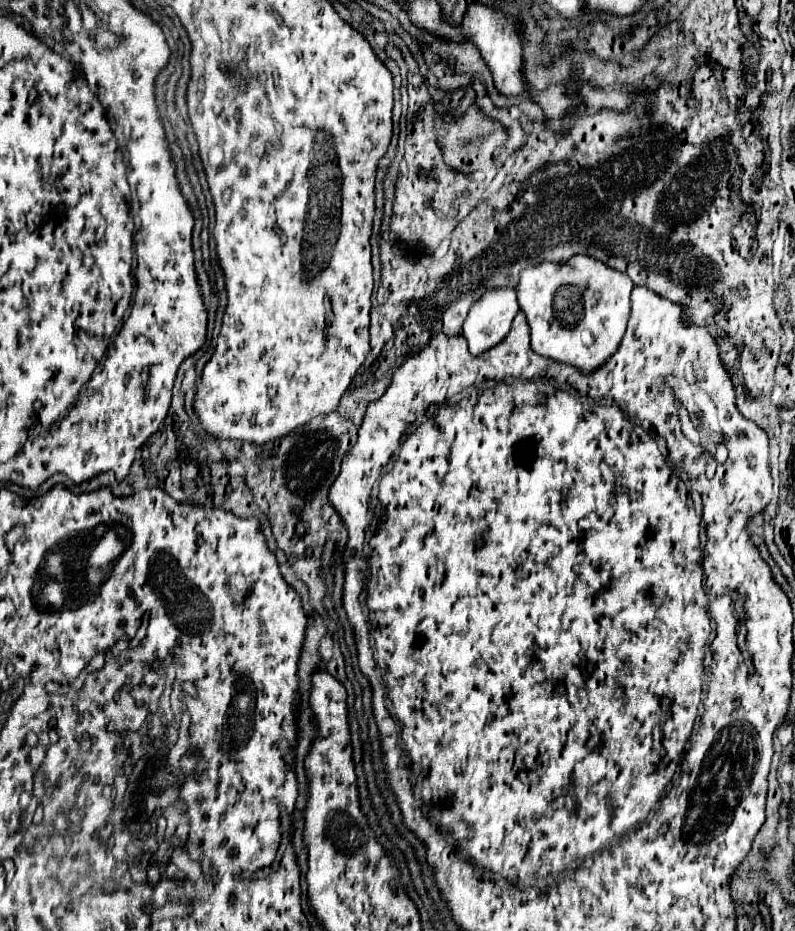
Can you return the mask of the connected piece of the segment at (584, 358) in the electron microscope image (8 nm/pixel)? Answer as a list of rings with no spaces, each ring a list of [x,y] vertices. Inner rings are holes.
[[[574,256],[562,264],[546,262],[534,268],[524,268],[520,274],[516,292],[518,292],[520,310],[528,318],[532,348],[546,358],[578,368],[582,374],[590,374],[598,370],[618,350],[622,342],[622,336],[626,332],[626,322],[630,316],[632,288],[634,288],[634,282],[630,280],[630,276],[614,268],[608,268],[606,264],[590,256]]]

